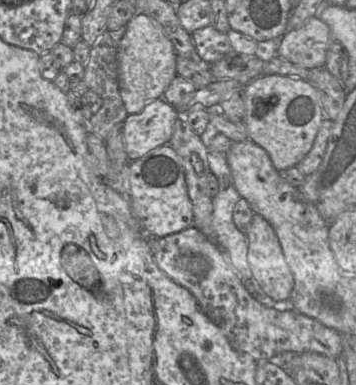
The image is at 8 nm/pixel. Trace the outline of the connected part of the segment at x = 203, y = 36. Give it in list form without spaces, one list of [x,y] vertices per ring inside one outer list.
[[[212,25],[194,31],[191,37],[198,56],[210,65],[221,60],[232,50],[227,34],[217,31]]]

